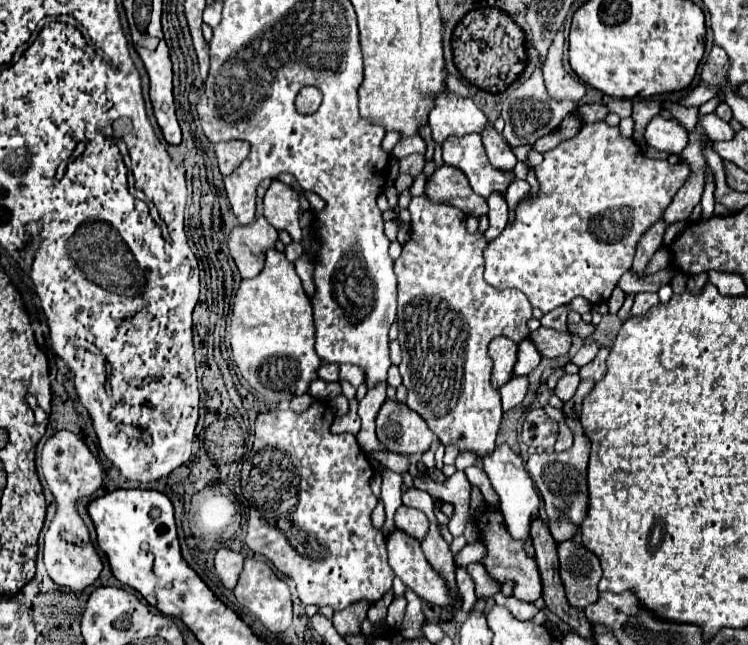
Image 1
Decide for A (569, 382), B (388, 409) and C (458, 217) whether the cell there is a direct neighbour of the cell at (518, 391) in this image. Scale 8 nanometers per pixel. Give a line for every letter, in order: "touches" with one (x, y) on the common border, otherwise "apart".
A: apart
B: apart
C: touches (500, 400)

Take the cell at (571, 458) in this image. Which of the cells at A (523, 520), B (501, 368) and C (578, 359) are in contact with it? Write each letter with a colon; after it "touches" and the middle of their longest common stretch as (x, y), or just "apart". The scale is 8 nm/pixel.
A: touches (531, 478)
B: apart
C: apart

